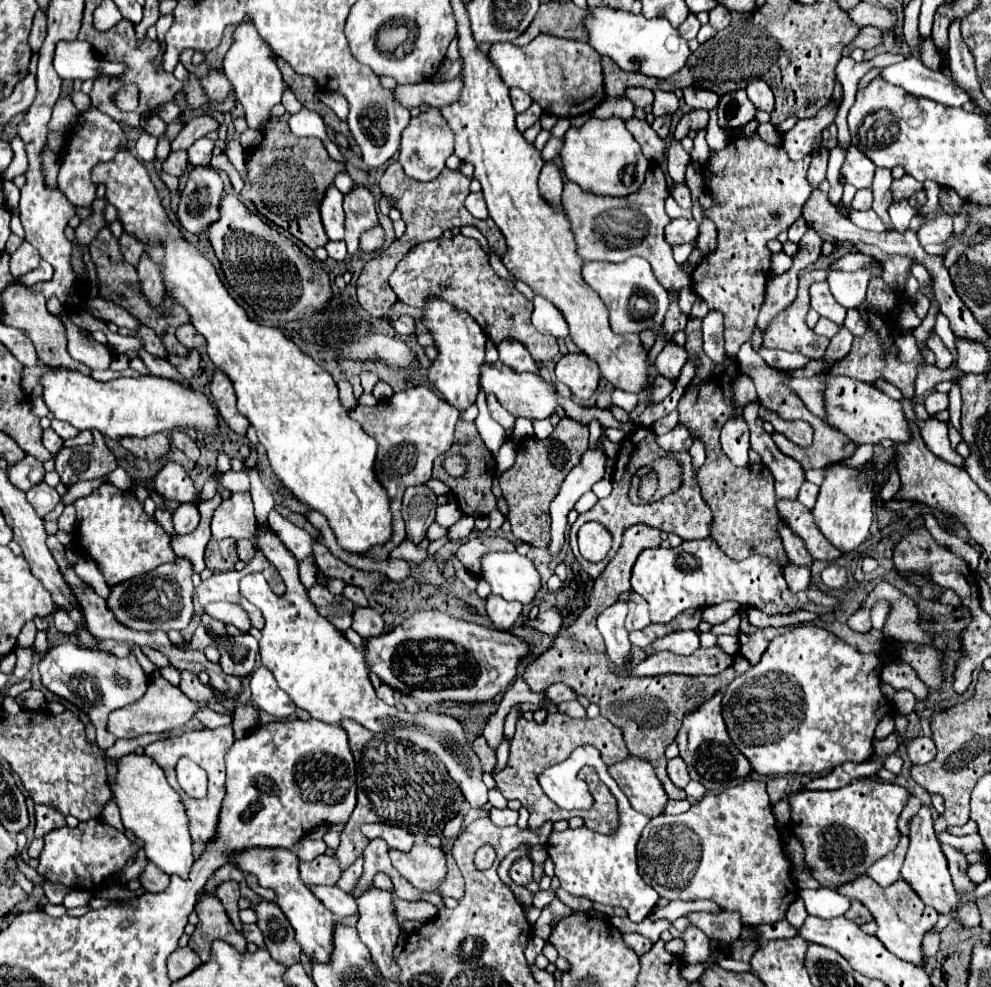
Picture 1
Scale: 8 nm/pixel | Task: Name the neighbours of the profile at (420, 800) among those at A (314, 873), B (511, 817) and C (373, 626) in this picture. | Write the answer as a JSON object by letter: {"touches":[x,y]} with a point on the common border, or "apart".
{"A":{"touches":[337,861]},"B":"apart","C":"apart"}

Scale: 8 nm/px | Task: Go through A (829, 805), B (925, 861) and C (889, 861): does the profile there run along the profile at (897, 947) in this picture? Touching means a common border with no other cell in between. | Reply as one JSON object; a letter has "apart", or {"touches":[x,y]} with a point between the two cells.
{"A":{"touches":[851,881]},"B":{"touches":[920,897]},"C":{"touches":[879,883]}}

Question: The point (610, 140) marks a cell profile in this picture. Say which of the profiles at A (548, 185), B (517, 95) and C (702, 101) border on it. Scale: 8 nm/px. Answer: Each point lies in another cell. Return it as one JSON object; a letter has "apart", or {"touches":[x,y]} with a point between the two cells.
{"A":{"touches":[562,170]},"B":"apart","C":"apart"}

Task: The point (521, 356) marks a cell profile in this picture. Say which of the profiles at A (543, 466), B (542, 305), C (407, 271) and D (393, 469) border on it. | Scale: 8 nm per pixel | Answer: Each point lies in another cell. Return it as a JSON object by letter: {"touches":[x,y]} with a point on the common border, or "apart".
{"A":"apart","B":"apart","C":{"touches":[523,344]},"D":"apart"}

